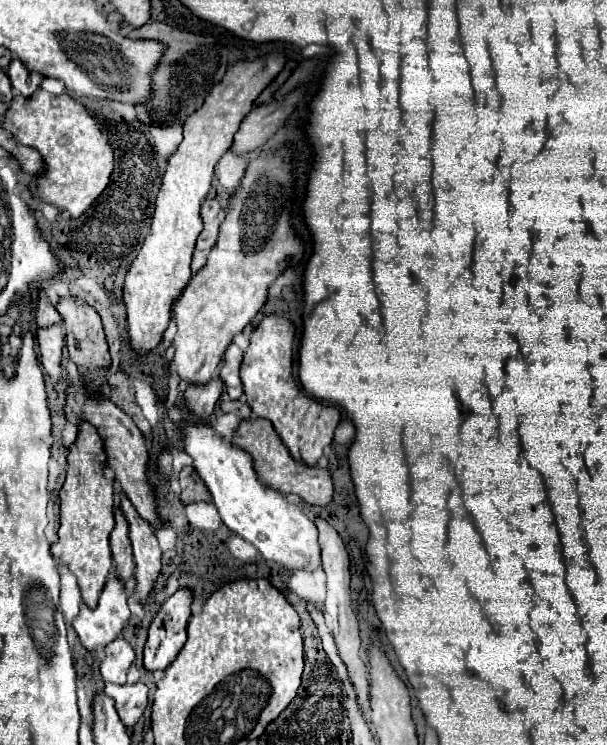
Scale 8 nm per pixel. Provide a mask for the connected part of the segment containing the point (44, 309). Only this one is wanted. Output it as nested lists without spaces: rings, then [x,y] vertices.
[[[40,292],[38,294],[38,306],[36,306],[36,324],[38,326],[52,326],[60,322],[60,314],[58,310],[54,308],[54,304],[48,300],[46,292]]]

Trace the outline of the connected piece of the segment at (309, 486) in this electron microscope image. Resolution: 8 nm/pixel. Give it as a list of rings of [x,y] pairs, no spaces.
[[[264,418],[242,420],[230,442],[234,446],[250,452],[258,478],[264,484],[268,484],[270,488],[274,488],[274,490],[278,490],[282,494],[296,494],[302,500],[306,500],[308,504],[316,504],[316,506],[326,506],[332,500],[332,478],[330,478],[328,470],[322,470],[318,466],[310,468],[306,464],[294,462],[290,458],[290,452],[282,444],[280,436],[274,432],[270,420],[264,420]]]

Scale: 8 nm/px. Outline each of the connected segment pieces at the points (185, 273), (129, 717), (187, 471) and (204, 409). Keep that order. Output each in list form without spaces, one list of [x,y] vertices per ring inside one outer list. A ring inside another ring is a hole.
[[[270,54],[254,62],[234,64],[226,72],[226,76],[218,84],[214,84],[202,108],[186,118],[184,140],[180,142],[176,154],[168,160],[166,172],[162,176],[150,234],[144,240],[144,246],[132,262],[124,280],[124,306],[126,320],[130,322],[128,342],[134,356],[146,356],[160,344],[162,334],[170,324],[172,302],[184,290],[192,276],[190,258],[194,252],[194,242],[202,232],[200,204],[212,186],[214,166],[232,146],[232,136],[236,134],[242,118],[252,110],[258,94],[278,76],[282,68],[282,54]]]
[[[144,682],[124,686],[106,684],[104,694],[116,702],[116,712],[126,728],[132,728],[138,722],[148,704],[148,688]]]
[[[184,466],[180,470],[180,486],[182,486],[182,502],[210,502],[210,492],[206,492],[206,486],[202,480],[198,480],[198,472],[194,472],[194,466]]]
[[[214,378],[204,386],[190,384],[184,392],[184,404],[198,420],[208,420],[214,412],[214,406],[222,394],[222,380]]]

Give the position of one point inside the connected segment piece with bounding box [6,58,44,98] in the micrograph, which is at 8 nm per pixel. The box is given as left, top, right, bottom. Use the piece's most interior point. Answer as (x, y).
(25, 83)

